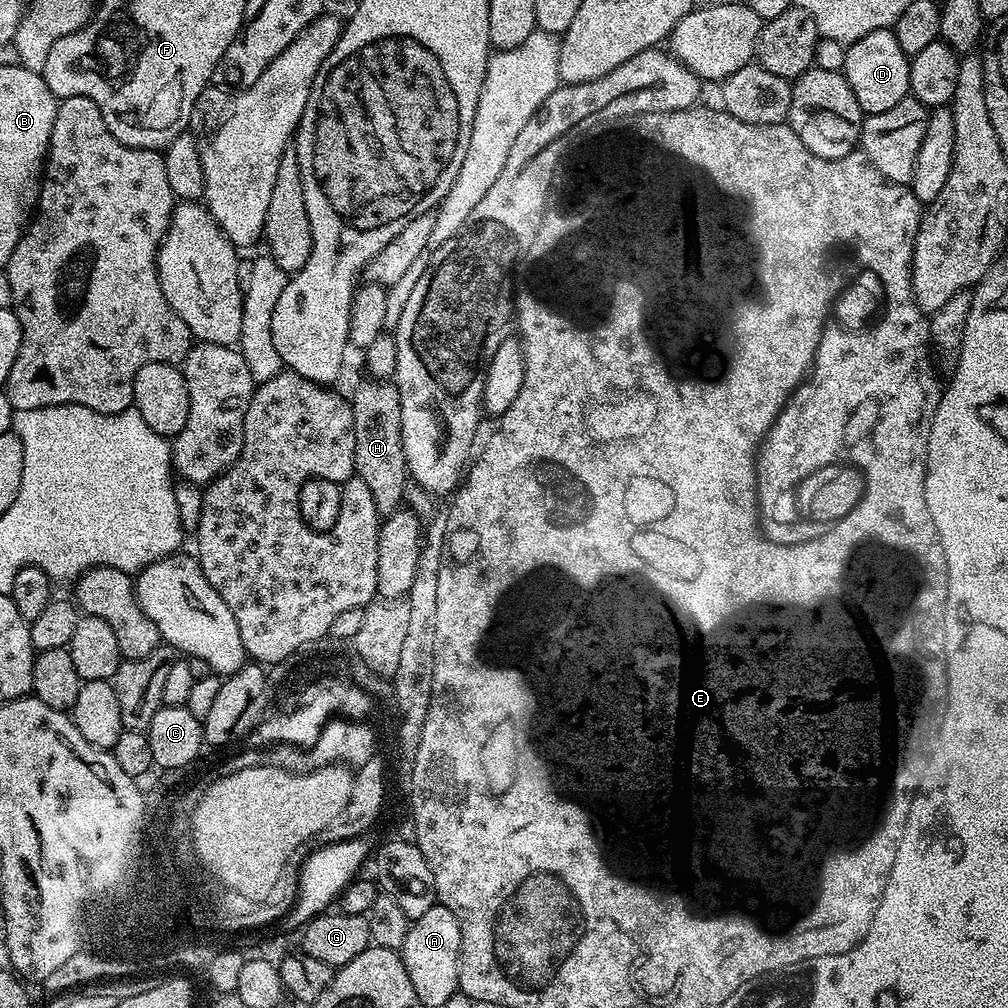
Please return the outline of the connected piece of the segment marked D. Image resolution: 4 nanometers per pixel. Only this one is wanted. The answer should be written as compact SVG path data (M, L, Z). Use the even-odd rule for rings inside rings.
M879 28L866 38L858 38L853 44L845 47L846 62L842 69L850 90L854 90L854 98L858 98L858 106L864 116L882 114L882 110L890 110L890 106L898 106L910 92L910 58L898 46L898 38L892 28Z

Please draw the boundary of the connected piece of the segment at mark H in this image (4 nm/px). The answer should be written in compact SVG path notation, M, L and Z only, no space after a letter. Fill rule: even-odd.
M364 378L350 395L354 418L354 472L370 489L381 517L401 507L404 487L410 484L402 450L402 406L391 379Z

